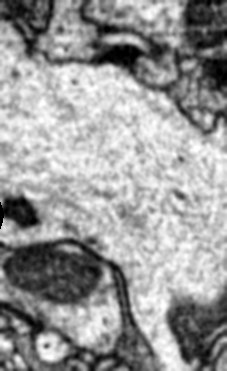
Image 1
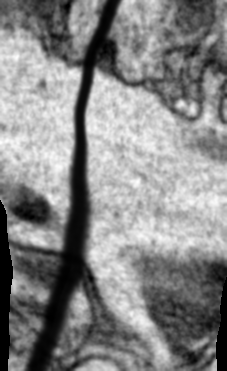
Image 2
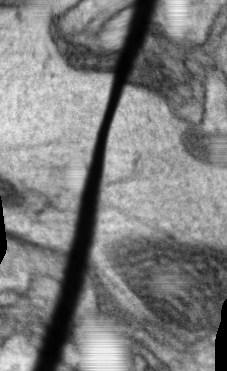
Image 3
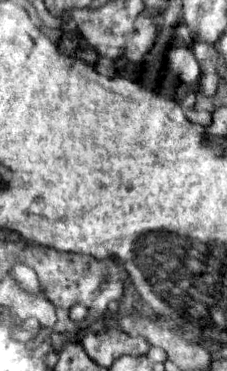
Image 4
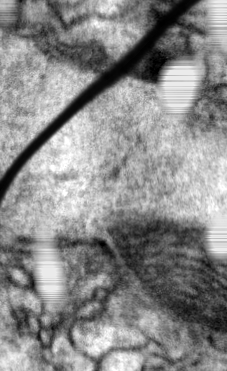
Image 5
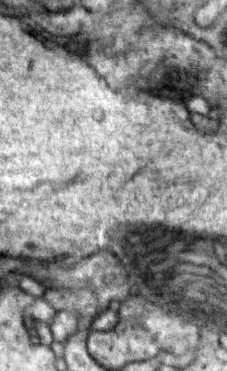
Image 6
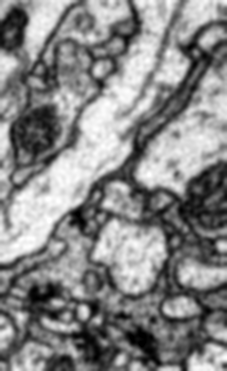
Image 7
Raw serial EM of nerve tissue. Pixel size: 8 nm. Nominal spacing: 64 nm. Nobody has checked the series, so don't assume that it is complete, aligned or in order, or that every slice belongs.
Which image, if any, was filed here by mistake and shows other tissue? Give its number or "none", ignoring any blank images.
7

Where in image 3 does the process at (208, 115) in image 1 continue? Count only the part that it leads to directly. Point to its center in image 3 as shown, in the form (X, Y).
(193, 114)

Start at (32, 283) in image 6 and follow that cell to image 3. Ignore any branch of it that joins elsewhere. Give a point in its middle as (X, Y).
(48, 297)

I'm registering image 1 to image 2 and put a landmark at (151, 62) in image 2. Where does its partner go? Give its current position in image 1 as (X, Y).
(173, 68)

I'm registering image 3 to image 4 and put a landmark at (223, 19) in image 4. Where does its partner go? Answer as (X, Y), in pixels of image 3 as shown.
(211, 22)

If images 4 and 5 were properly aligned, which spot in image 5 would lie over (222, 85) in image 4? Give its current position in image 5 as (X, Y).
(211, 71)

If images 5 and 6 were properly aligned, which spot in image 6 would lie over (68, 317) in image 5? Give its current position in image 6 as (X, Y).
(84, 330)

